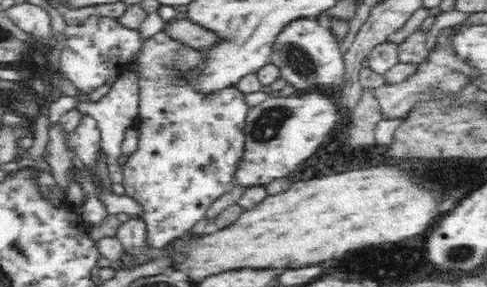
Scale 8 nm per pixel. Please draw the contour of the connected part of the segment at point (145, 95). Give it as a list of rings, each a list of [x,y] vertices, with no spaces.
[[[164,31],[156,33],[156,35],[150,37],[148,41],[144,43],[138,54],[136,64],[139,66],[137,72],[139,75],[140,101],[135,127],[139,130],[139,146],[133,154],[128,156],[127,162],[123,165],[124,181],[121,184],[125,188],[125,195],[135,199],[144,208],[144,213],[141,215],[140,219],[146,222],[148,243],[155,249],[158,249],[164,248],[173,240],[184,236],[200,219],[204,219],[204,216],[207,215],[207,209],[212,203],[221,195],[232,191],[232,187],[235,186],[233,181],[234,171],[236,171],[236,167],[238,167],[238,163],[244,151],[244,125],[250,108],[245,102],[244,94],[240,93],[237,87],[220,90],[219,93],[216,94],[204,95],[196,92],[196,90],[194,90],[192,86],[188,86],[186,82],[176,80],[176,78],[174,78],[176,71],[180,71],[180,69],[191,69],[193,73],[198,73],[200,67],[204,67],[204,60],[202,60],[202,56],[200,56],[198,50],[188,48],[184,44],[171,39]]]

